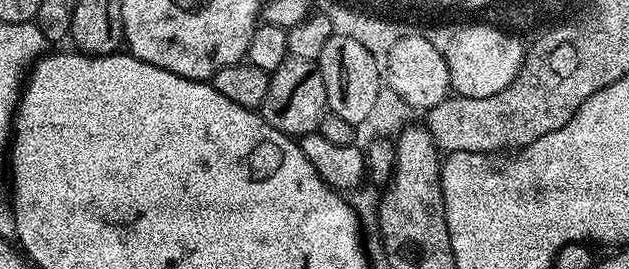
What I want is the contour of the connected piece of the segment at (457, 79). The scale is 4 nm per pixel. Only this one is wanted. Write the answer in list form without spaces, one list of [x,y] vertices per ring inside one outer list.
[[[486,23],[471,24],[465,33],[461,33],[450,45],[449,57],[445,60],[452,92],[459,97],[483,99],[506,89],[520,71],[527,52],[526,42],[521,42],[515,34]]]

